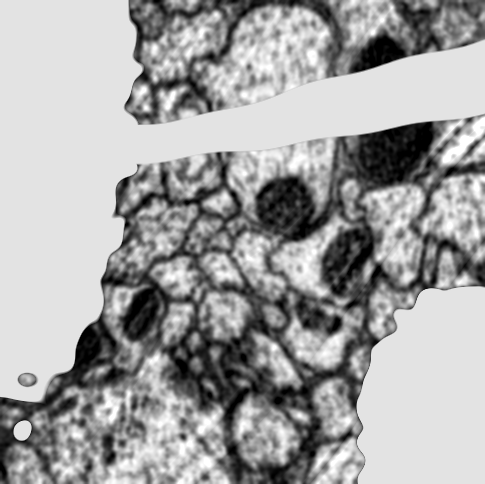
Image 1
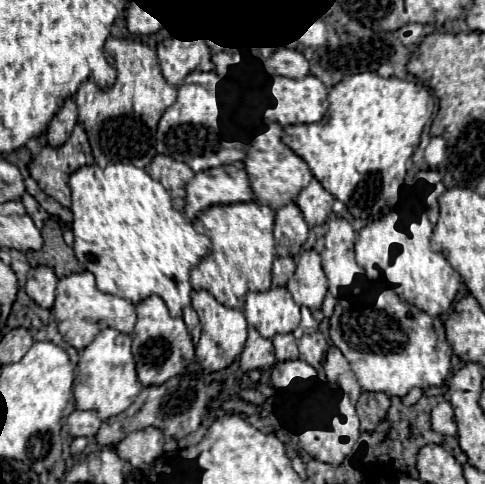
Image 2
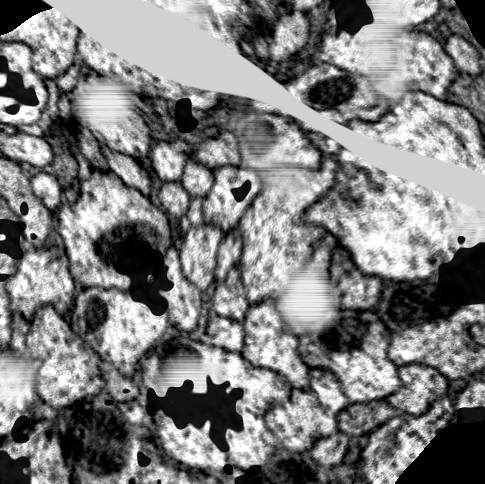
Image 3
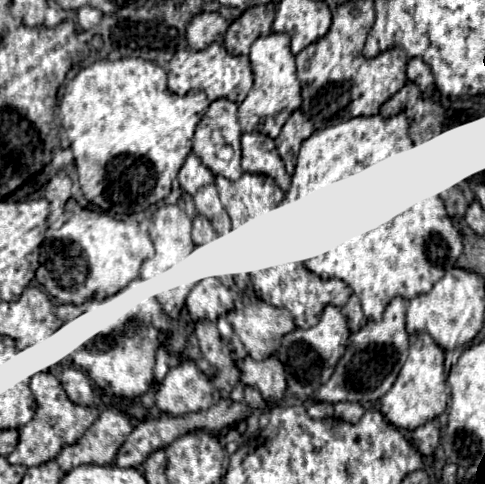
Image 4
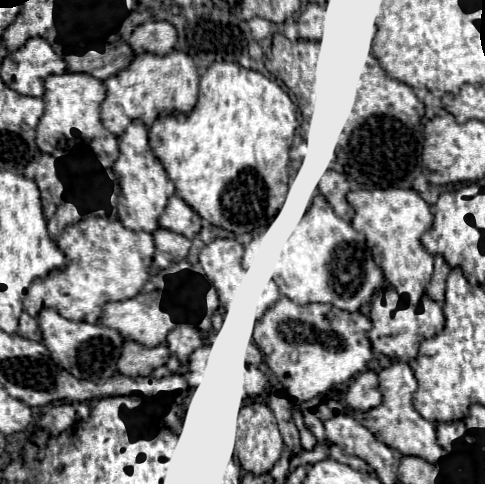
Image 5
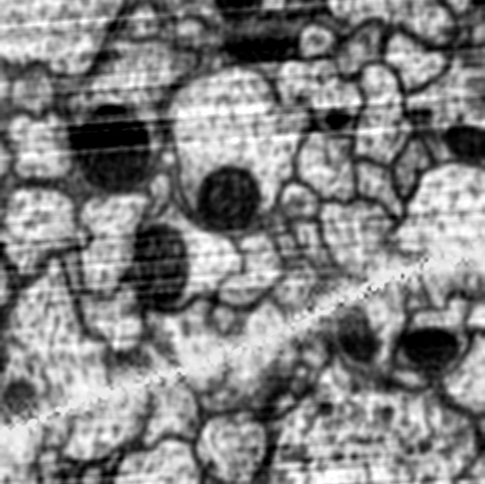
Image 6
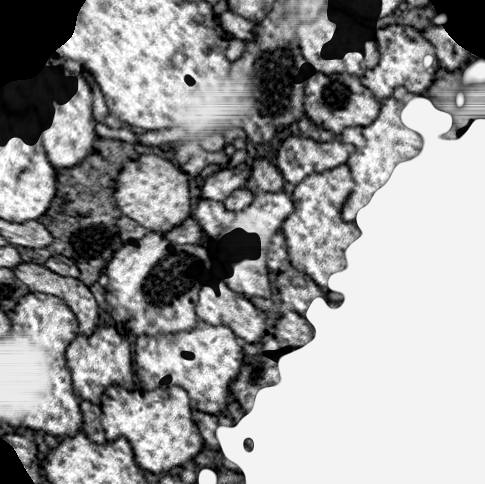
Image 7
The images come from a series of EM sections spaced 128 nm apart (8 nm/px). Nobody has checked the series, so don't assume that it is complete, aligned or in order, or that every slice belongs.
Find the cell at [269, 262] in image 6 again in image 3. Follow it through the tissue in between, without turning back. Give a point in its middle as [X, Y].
[183, 303]

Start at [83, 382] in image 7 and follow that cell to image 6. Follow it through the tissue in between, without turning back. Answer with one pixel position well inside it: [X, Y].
[117, 319]

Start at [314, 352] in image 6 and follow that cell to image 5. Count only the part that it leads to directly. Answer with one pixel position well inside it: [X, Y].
[138, 362]

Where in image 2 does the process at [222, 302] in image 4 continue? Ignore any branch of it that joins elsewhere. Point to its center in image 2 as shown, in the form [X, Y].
[309, 285]

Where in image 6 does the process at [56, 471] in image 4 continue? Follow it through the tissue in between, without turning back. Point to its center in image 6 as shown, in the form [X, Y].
[90, 480]

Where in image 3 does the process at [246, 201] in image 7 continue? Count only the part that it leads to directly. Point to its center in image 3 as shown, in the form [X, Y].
[196, 178]

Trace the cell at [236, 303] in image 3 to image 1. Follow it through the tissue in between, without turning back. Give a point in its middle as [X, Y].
[201, 231]

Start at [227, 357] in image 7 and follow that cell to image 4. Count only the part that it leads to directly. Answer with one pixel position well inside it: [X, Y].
[87, 257]

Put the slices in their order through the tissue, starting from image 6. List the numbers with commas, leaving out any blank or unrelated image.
6, 1, 4, 5, 3, 2, 7

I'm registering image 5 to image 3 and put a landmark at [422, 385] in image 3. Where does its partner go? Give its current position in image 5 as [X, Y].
[26, 62]

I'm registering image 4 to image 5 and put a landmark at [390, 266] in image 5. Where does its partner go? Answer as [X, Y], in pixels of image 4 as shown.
[22, 262]

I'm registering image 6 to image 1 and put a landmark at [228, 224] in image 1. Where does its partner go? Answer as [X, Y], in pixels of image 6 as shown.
[286, 219]

